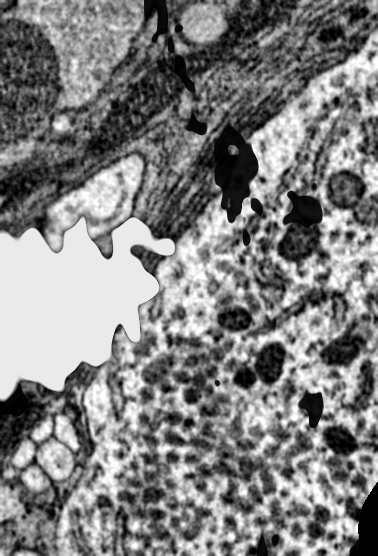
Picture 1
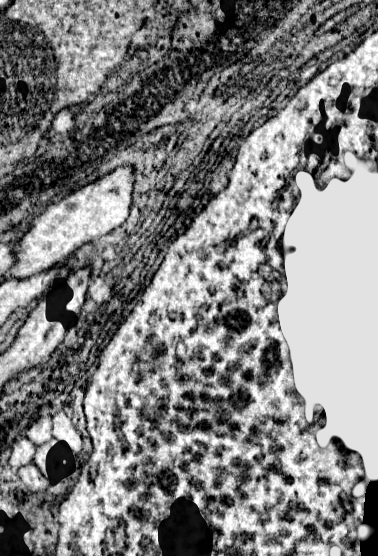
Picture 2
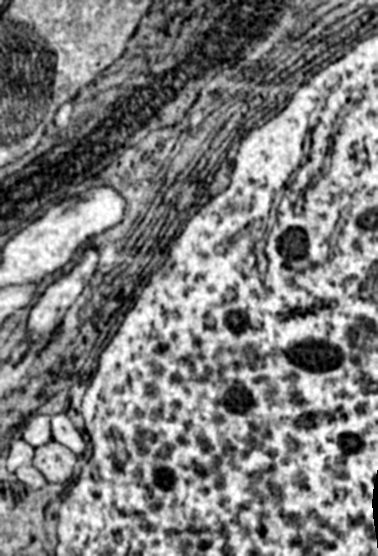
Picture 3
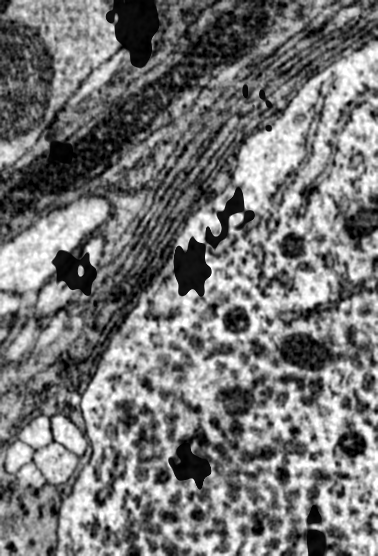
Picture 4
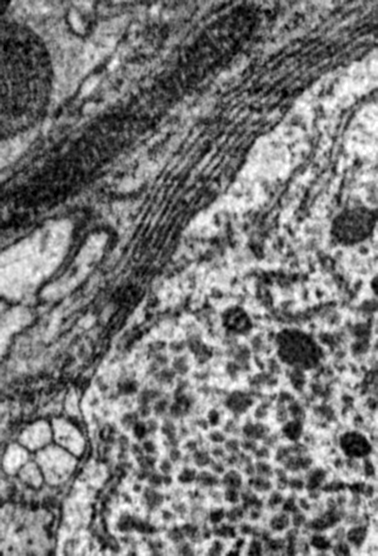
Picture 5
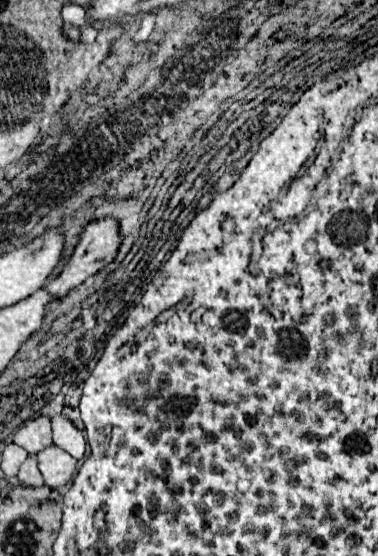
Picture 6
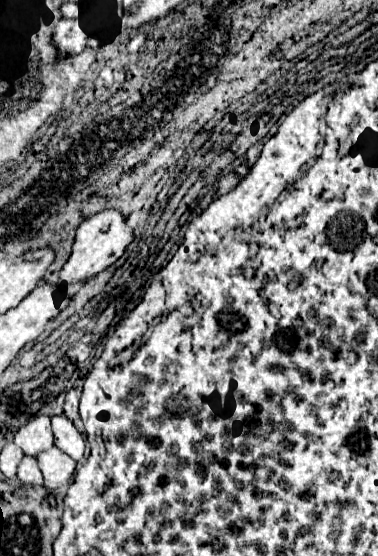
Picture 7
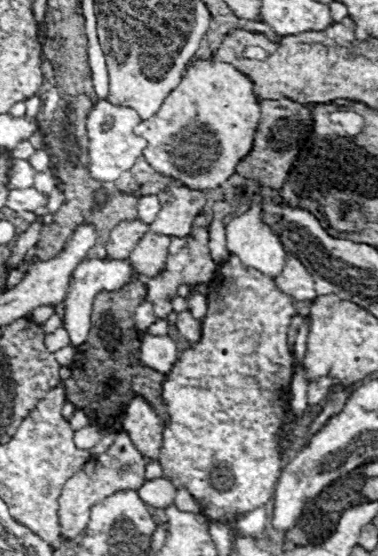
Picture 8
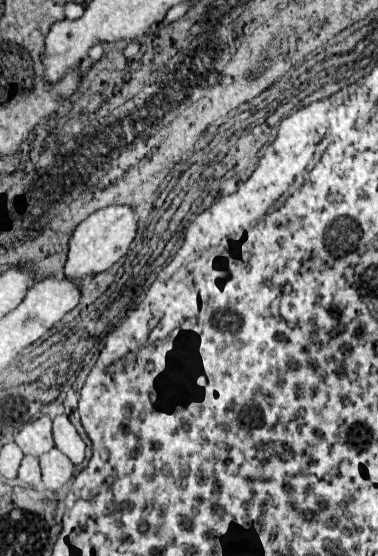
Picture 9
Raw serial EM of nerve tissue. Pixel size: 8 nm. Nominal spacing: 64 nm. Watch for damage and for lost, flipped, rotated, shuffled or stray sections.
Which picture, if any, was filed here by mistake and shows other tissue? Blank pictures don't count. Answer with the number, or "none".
8

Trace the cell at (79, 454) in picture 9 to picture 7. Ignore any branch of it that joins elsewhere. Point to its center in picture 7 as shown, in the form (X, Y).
(66, 436)

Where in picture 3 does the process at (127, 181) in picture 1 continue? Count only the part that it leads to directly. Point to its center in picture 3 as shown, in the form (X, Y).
(45, 246)

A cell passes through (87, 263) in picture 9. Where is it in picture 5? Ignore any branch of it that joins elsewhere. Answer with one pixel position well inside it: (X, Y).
(91, 254)

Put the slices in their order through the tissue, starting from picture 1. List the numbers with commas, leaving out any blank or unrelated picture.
1, 2, 3, 4, 5, 6, 7, 9

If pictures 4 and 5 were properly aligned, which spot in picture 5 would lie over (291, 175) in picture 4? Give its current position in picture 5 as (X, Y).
(291, 175)

